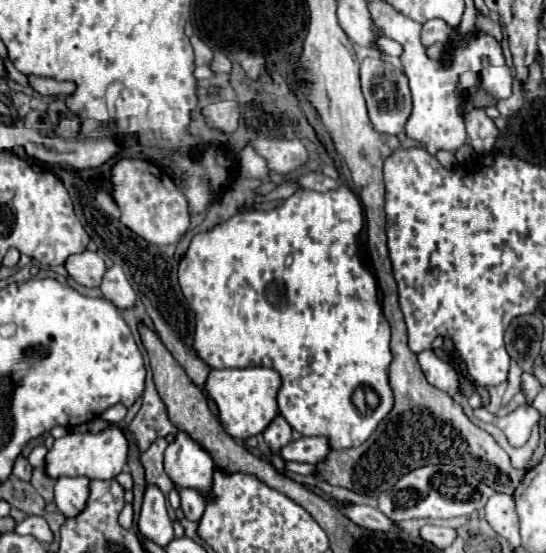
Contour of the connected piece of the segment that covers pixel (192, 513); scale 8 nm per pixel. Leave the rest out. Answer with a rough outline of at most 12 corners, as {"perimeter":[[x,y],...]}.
{"perimeter":[[176,486],[184,516],[198,522],[204,506],[200,492]]}

